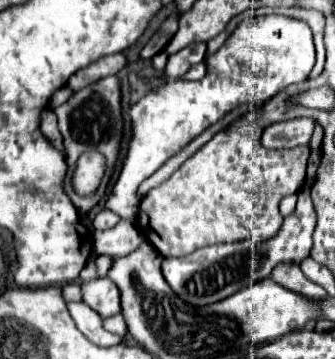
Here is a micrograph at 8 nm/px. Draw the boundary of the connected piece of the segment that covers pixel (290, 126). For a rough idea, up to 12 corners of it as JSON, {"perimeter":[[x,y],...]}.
{"perimeter":[[312,118],[270,124],[260,142],[270,150],[310,140]]}

